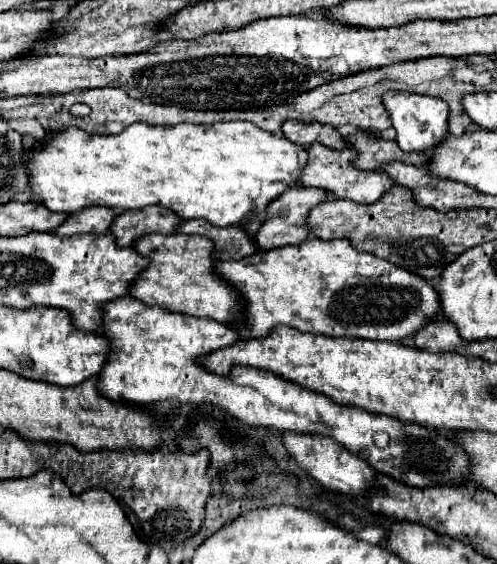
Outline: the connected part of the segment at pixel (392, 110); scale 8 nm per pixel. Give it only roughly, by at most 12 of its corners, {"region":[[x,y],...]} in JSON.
{"region":[[386,91],[382,103],[402,151],[448,135],[448,105],[432,95]]}

